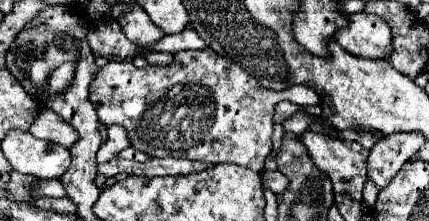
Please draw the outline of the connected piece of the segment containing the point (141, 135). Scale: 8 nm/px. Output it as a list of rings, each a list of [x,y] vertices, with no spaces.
[[[213,49],[181,51],[177,63],[169,67],[137,69],[131,61],[113,59],[97,71],[93,85],[89,85],[89,101],[93,101],[99,121],[109,125],[121,125],[127,131],[129,143],[135,149],[151,157],[183,157],[207,163],[235,163],[253,171],[261,171],[267,155],[271,153],[273,113],[275,105],[283,99],[301,101],[301,105],[317,105],[319,97],[307,85],[293,85],[283,91],[265,89],[255,77],[245,73],[235,61],[217,55]]]

